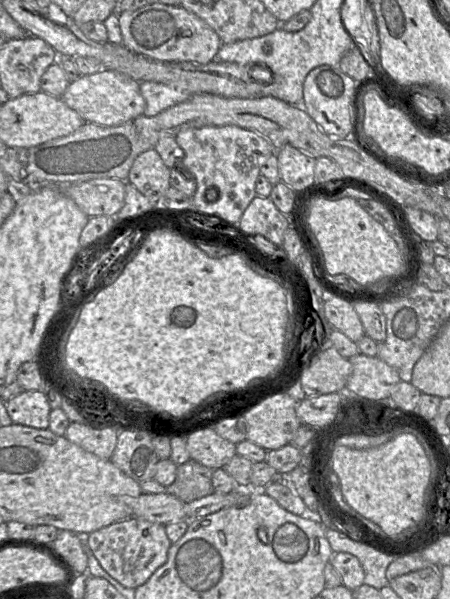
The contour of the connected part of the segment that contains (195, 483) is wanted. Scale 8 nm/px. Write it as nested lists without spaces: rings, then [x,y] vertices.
[[[190,459],[177,466],[175,481],[167,487],[167,493],[184,503],[190,503],[214,493],[213,470]]]

